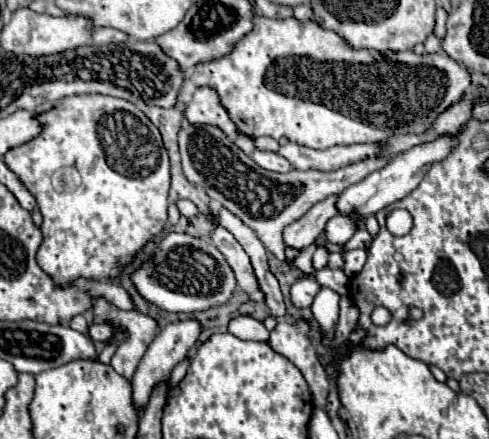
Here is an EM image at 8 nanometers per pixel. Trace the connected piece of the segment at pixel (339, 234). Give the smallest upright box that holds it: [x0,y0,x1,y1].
[325,216,355,244]

